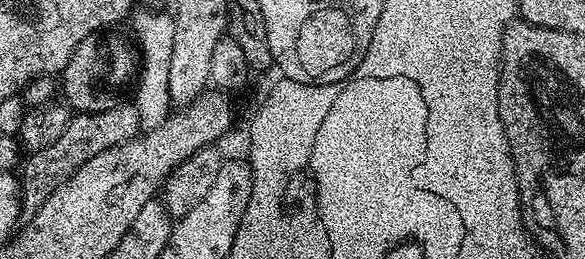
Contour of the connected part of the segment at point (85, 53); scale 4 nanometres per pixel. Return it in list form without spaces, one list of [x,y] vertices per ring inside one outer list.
[[[124,26],[104,27],[79,41],[71,61],[60,72],[61,87],[65,90],[64,102],[74,112],[92,113],[113,106],[116,91],[121,91],[129,82],[134,82],[139,71],[139,46],[137,40]]]

